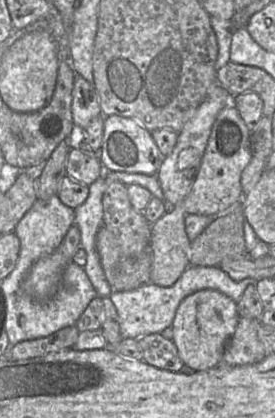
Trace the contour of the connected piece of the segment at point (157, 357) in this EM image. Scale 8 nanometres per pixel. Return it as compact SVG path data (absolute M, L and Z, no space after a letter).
M154 333L140 337L138 344L143 352L143 361L160 369L172 372L187 372L171 339Z

